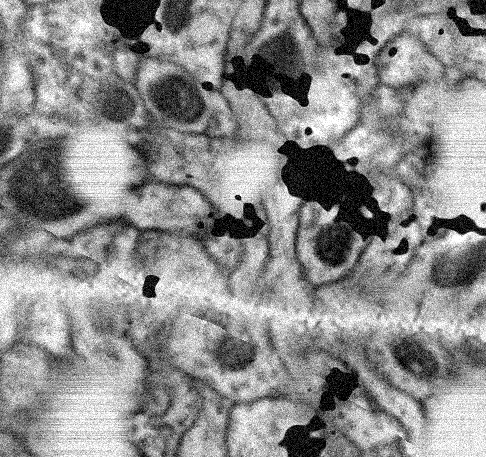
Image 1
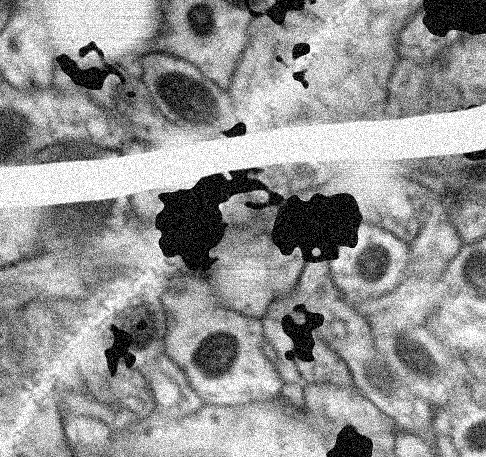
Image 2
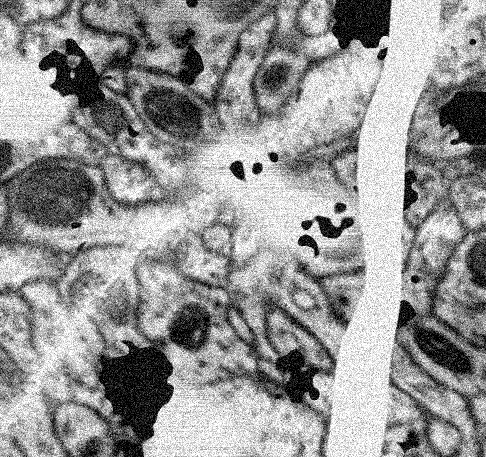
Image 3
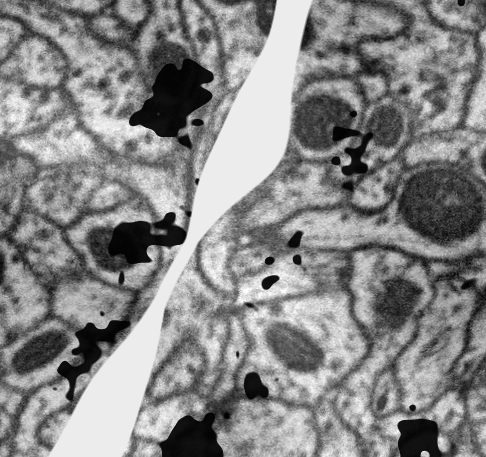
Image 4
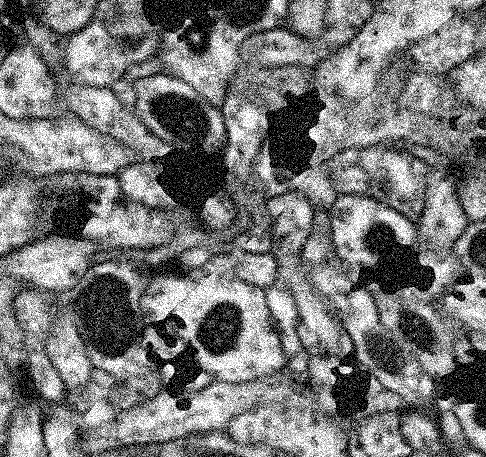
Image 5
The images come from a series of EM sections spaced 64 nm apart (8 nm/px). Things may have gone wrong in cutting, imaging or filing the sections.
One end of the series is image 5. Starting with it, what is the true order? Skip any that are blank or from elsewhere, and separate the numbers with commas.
5, 2, 3, 4, 1

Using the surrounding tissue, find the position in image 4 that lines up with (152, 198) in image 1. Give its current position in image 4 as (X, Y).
(345, 221)

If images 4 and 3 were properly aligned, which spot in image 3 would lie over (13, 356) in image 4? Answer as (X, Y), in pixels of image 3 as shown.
(473, 361)

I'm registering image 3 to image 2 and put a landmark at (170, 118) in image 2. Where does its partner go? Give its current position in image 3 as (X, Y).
(155, 132)

